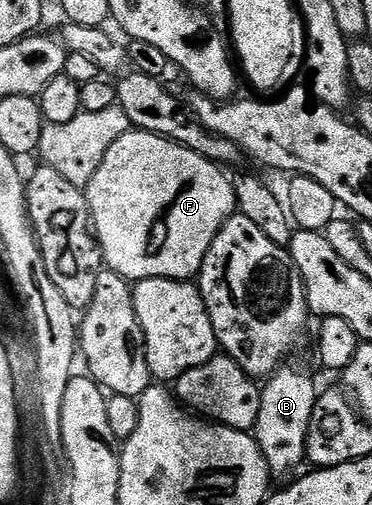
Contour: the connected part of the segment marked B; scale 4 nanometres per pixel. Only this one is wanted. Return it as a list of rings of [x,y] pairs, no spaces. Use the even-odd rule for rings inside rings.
[[[280,366],[266,377],[259,393],[261,410],[253,429],[255,441],[272,473],[291,472],[304,463],[307,449],[309,418],[317,399],[317,387],[299,368]]]

